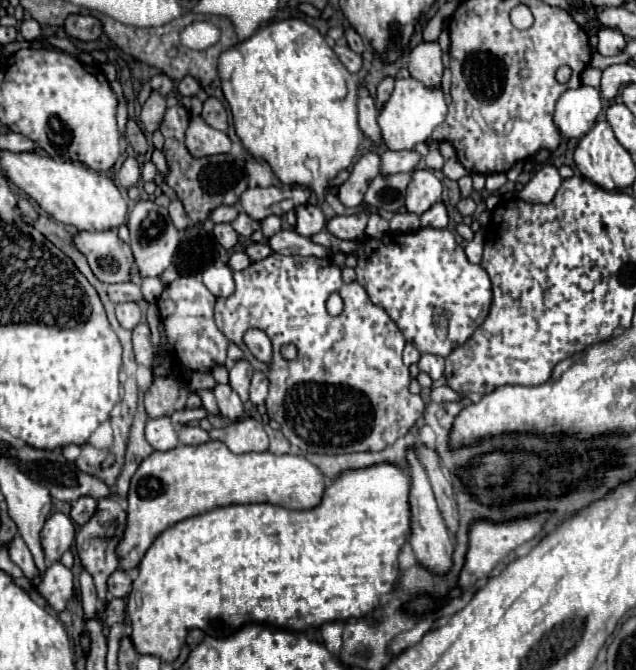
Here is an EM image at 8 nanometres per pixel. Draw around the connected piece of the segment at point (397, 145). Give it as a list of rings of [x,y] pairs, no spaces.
[[[401,78],[395,80],[395,90],[391,98],[381,106],[377,122],[383,134],[383,144],[389,150],[399,152],[399,150],[413,150],[417,144],[425,142],[433,134],[433,130],[439,124],[443,124],[445,116],[447,116],[447,104],[443,100],[441,90],[429,90],[413,78]]]

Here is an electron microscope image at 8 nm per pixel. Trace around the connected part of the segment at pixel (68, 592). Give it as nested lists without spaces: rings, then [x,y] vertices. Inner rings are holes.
[[[61,562],[51,564],[45,576],[39,580],[37,592],[55,612],[61,612],[67,606],[67,600],[73,596],[73,572]]]

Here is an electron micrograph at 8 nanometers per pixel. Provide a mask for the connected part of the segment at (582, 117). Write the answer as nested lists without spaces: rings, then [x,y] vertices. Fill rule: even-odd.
[[[581,86],[577,90],[567,90],[561,94],[561,98],[557,100],[557,106],[555,106],[555,114],[553,114],[553,122],[561,134],[563,140],[579,140],[581,136],[585,136],[593,124],[597,122],[597,114],[601,112],[601,94],[597,88],[593,86]]]

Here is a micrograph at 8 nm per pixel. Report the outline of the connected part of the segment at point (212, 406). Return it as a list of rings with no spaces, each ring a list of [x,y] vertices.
[[[196,390],[195,392],[200,396],[202,406],[205,407],[210,414],[215,416],[220,415],[213,392],[210,390]]]

